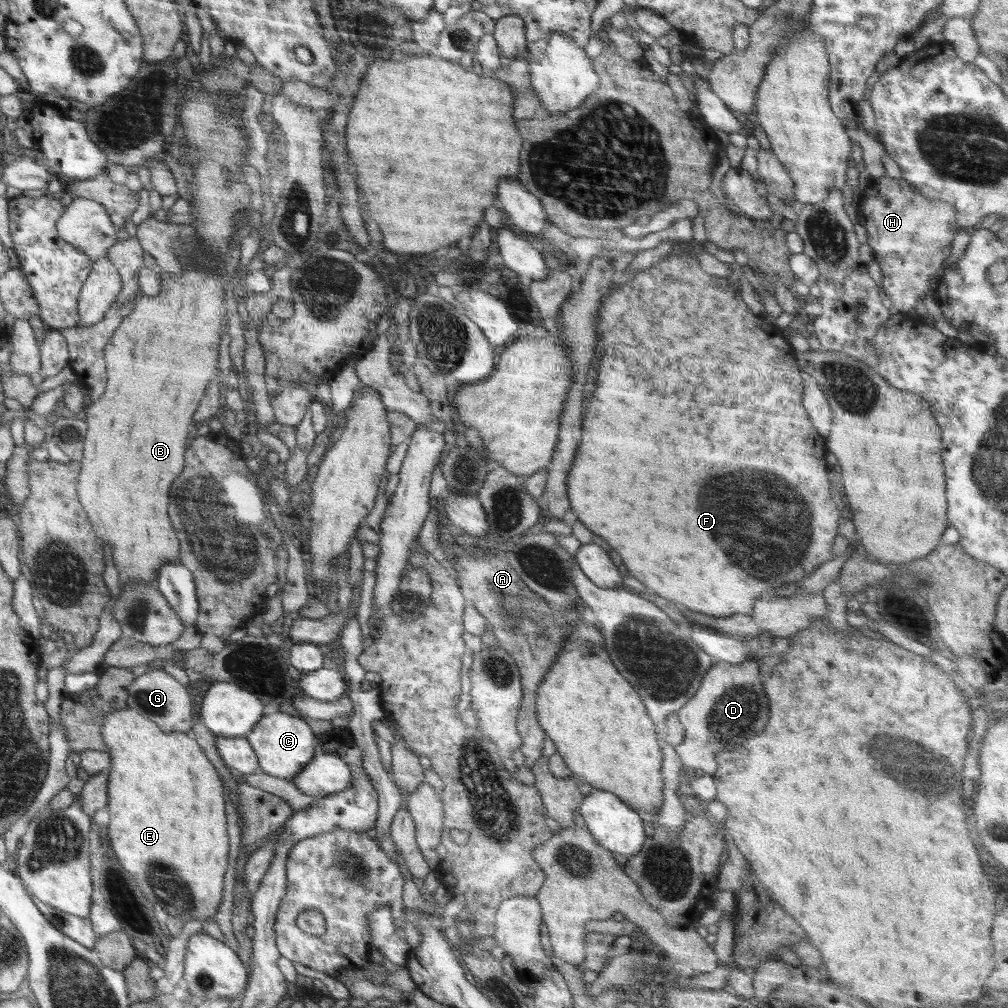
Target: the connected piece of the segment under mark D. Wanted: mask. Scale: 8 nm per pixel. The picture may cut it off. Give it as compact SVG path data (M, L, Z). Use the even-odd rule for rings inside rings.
M758 660L738 664L714 662L706 671L698 689L690 700L676 712L685 730L682 744L675 747L684 768L700 768L706 774L717 771L715 756L726 749L733 749L760 732L768 722L768 700L760 686Z

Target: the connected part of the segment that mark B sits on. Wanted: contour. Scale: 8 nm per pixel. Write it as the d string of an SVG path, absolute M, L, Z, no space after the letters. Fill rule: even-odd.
M185 260L182 264L182 276L162 272L159 293L156 296L139 293L135 298L136 306L133 311L122 319L122 328L117 328L118 336L114 336L114 344L110 344L110 348L106 348L105 364L110 364L110 388L106 388L106 396L100 396L86 407L87 435L83 438L85 440L83 458L79 462L78 500L81 500L82 508L85 508L86 514L90 512L89 519L94 520L94 528L98 528L98 536L102 536L102 540L108 540L114 546L112 558L118 566L122 585L126 581L156 583L158 569L164 562L180 562L178 558L178 538L176 538L176 532L174 532L174 528L170 524L170 518L168 518L168 490L170 490L168 486L172 486L174 478L184 468L184 450L186 450L188 428L192 424L192 414L196 412L210 380L218 372L218 346L220 346L220 340L223 337L221 326L227 324L226 309L224 308L226 290L221 279L223 277L218 277L218 275L220 275L220 272L212 272L212 274L210 272L196 272L196 268L192 266L192 261Z

